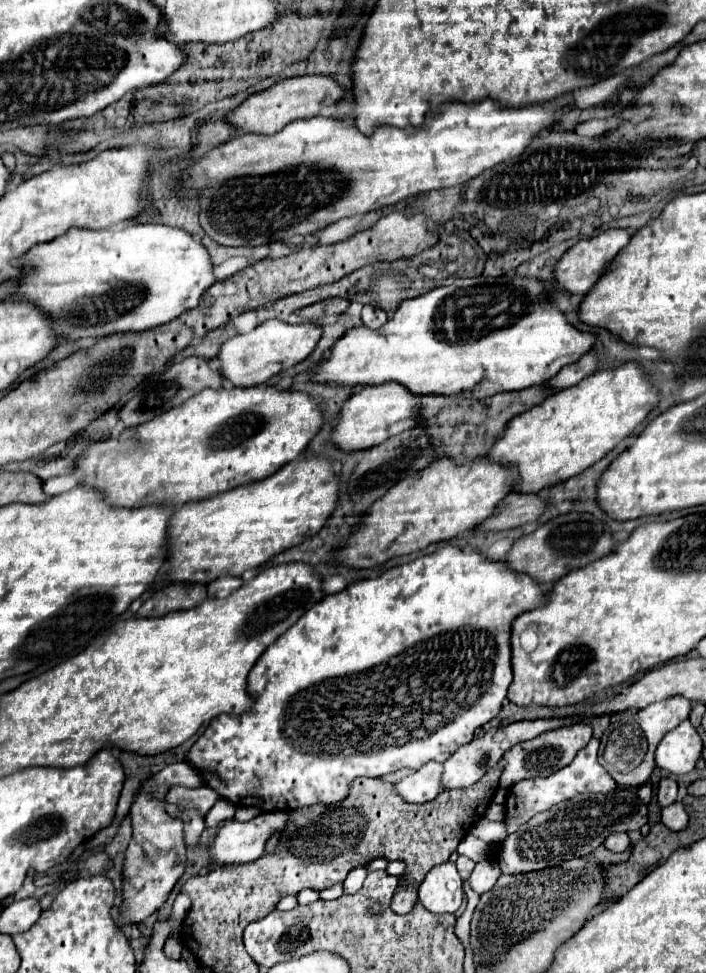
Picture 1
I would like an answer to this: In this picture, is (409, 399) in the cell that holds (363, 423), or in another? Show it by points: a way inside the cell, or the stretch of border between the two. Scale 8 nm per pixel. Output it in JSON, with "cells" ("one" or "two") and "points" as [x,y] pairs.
{"cells":"one","points":[[381,406]]}

